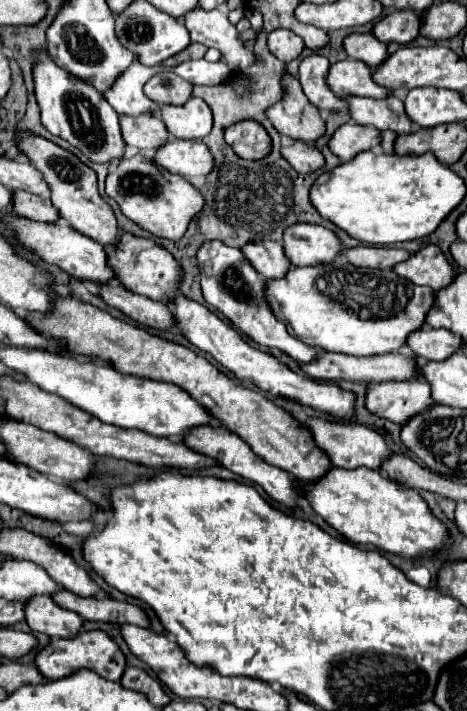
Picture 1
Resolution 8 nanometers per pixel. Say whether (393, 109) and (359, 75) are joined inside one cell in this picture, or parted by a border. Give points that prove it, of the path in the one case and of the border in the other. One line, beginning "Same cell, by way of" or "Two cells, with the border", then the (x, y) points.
Two cells, with the border (342, 97), (345, 95), (354, 95), (371, 96), (372, 98), (384, 99), (391, 91)

